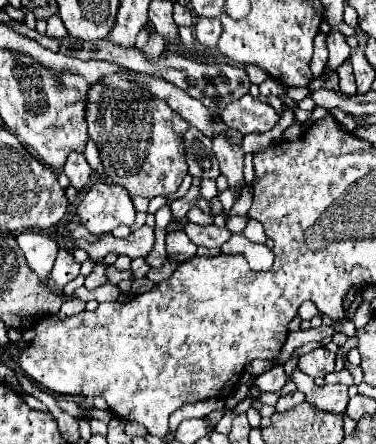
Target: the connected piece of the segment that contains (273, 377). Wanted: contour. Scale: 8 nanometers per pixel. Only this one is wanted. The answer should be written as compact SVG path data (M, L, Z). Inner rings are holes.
M277 365L269 371L265 371L263 375L259 375L255 379L255 387L261 391L271 391L271 393L279 393L283 389L283 385L287 383L287 375L283 365Z

